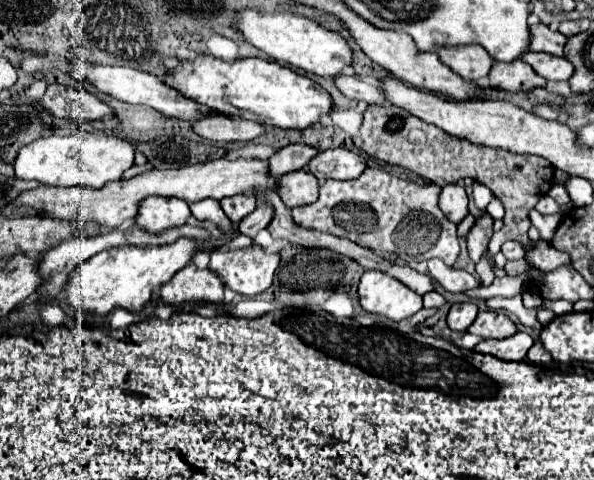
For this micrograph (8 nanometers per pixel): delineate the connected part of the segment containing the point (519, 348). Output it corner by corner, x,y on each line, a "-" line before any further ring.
517,332
503,340
483,340
473,350
481,354
497,356
499,360
525,360
527,350
533,346
533,338
525,332

